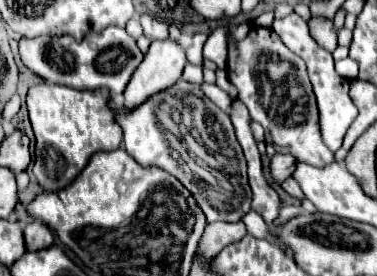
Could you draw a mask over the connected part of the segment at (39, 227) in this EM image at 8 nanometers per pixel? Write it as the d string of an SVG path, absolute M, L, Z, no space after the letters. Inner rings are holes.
M33 221L31 225L25 227L25 243L27 243L27 251L39 251L45 247L51 247L55 243L55 235L51 239L51 229L43 223L43 221Z

